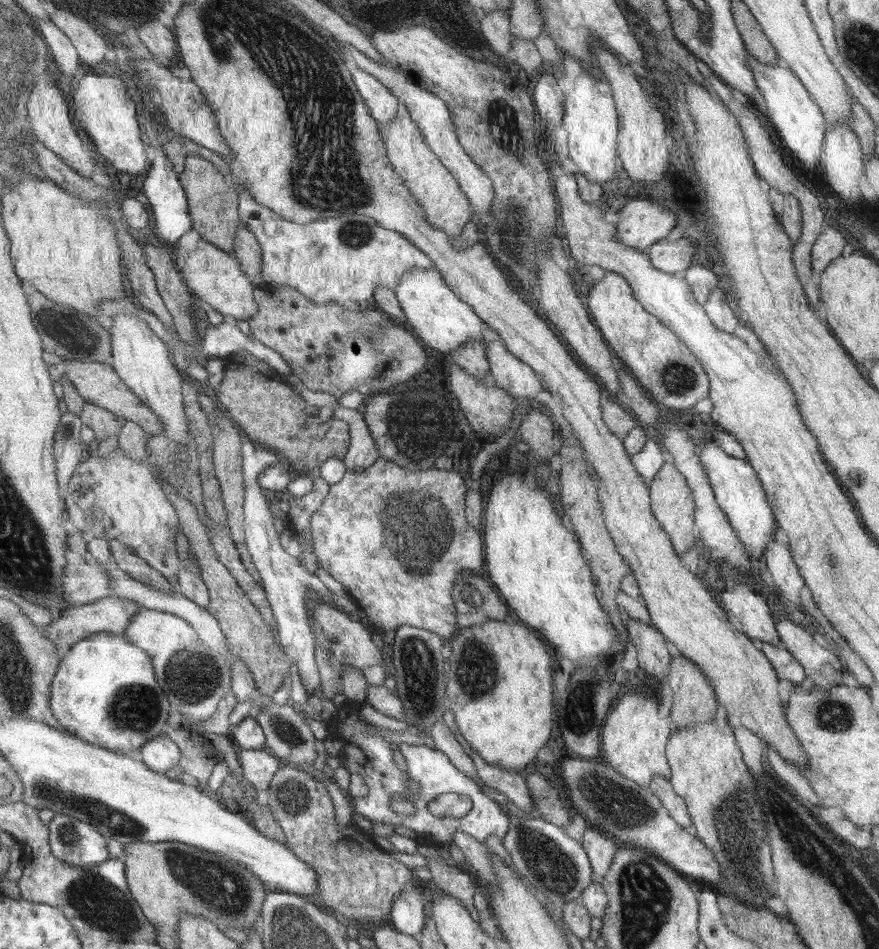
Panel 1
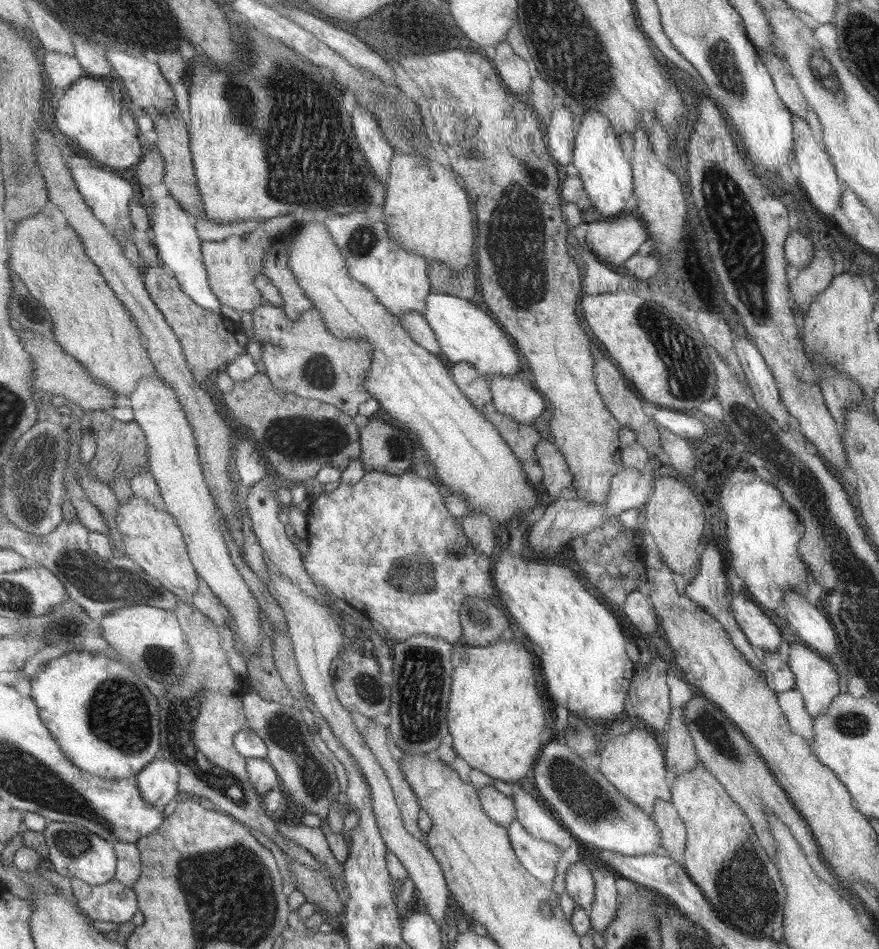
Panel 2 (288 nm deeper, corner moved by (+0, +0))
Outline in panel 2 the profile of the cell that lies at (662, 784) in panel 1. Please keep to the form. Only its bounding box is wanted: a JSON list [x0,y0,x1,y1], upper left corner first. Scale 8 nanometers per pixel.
[653,800,689,862]

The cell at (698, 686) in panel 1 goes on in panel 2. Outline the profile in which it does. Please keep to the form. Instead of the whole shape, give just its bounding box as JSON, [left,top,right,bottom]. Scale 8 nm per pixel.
[663,706,701,778]

